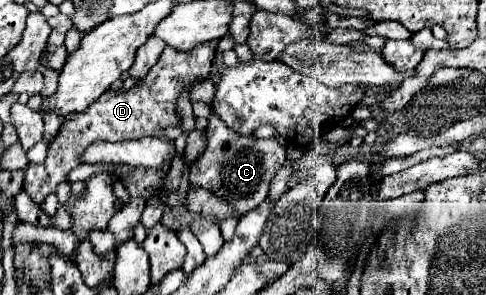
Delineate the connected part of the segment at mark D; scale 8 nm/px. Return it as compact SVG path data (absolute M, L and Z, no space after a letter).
M209 41L209 43L201 43L197 47L193 47L191 51L175 51L173 47L165 47L159 61L151 67L151 71L145 75L145 79L141 79L141 83L137 83L135 87L131 87L129 91L125 89L109 89L105 91L105 95L101 95L85 113L81 115L69 115L63 123L61 123L61 129L57 133L57 137L49 143L47 147L47 157L41 165L29 165L27 171L25 171L25 183L23 183L23 191L35 199L35 201L41 201L45 199L51 191L57 189L57 185L61 181L65 181L65 175L75 167L79 165L79 155L85 147L89 147L89 143L95 143L95 141L104 142L119 142L123 140L135 140L141 139L141 137L161 137L163 139L163 127L167 125L179 125L179 115L177 115L177 99L183 91L183 87L187 83L197 83L201 79L207 79L209 77L209 71L211 71L211 61L215 57L215 49L217 49L217 43L219 41Z

